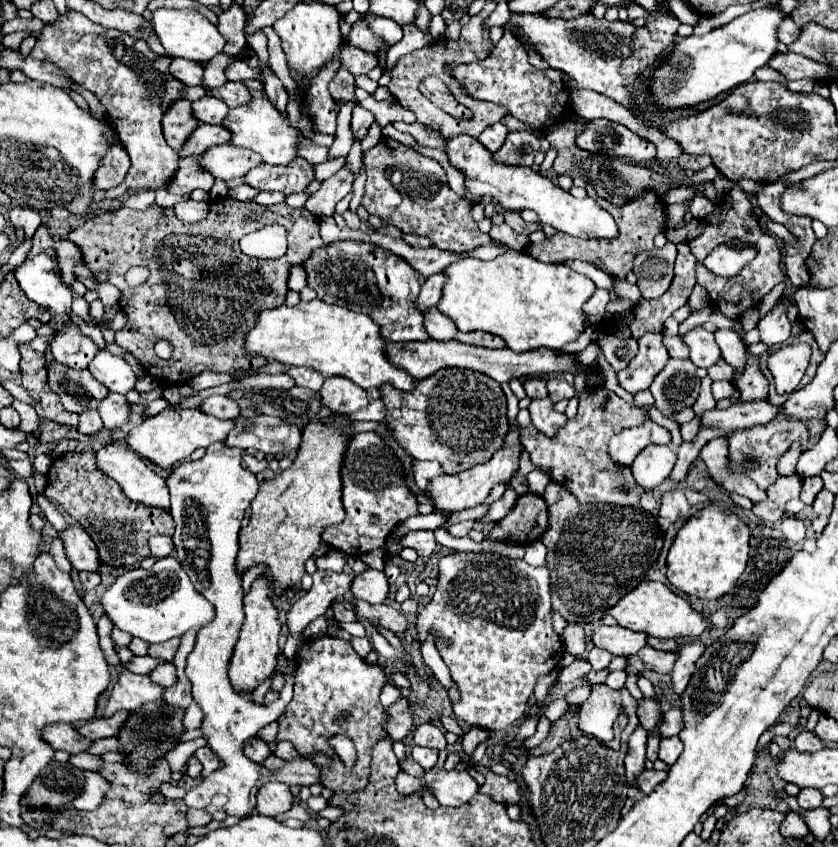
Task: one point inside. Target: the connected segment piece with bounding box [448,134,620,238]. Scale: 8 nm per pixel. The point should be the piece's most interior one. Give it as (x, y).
(516, 188)

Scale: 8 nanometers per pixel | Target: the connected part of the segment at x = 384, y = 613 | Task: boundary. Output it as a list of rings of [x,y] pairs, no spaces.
[[[356,600],[354,610],[356,610],[356,616],[360,622],[376,622],[396,634],[406,632],[406,628],[408,628],[406,616],[388,604],[368,604],[364,600]]]

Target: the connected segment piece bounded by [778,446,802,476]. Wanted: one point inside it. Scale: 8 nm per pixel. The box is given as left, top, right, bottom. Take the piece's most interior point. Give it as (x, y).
(787, 466)

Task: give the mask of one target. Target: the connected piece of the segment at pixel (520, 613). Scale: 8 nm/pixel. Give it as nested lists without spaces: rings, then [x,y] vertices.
[[[452,552],[452,554],[446,554],[444,558],[440,558],[438,588],[436,588],[432,600],[420,608],[414,628],[418,634],[420,646],[426,642],[428,636],[434,638],[434,644],[436,644],[440,656],[444,658],[446,666],[450,668],[452,680],[460,688],[460,704],[454,704],[454,714],[458,720],[462,720],[470,726],[484,728],[484,730],[506,730],[510,724],[514,724],[526,712],[526,704],[528,704],[530,696],[534,694],[534,686],[536,686],[538,678],[550,674],[564,656],[564,644],[560,642],[560,636],[552,628],[550,612],[552,612],[552,608],[550,608],[550,582],[548,582],[548,568],[546,566],[530,566],[524,560],[512,560],[512,558],[504,558],[500,554],[490,554],[490,552]]]

